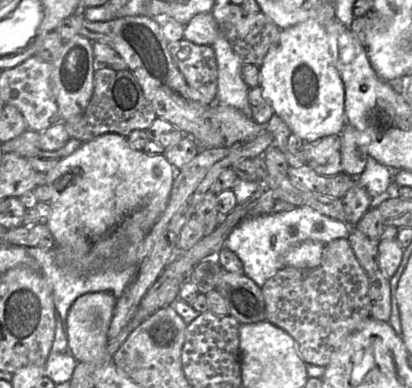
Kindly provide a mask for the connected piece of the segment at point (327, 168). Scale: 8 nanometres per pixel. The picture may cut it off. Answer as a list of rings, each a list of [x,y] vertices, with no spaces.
[[[337,134],[322,137],[314,142],[303,143],[306,164],[323,176],[342,172],[340,136]]]

